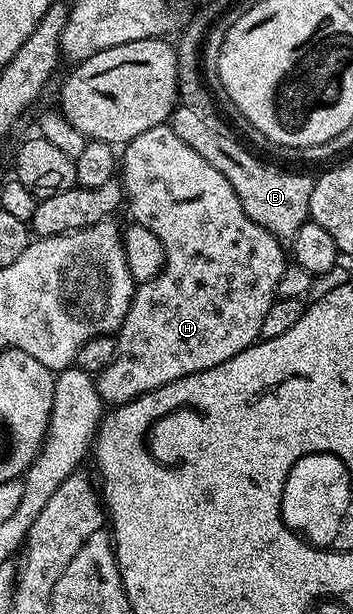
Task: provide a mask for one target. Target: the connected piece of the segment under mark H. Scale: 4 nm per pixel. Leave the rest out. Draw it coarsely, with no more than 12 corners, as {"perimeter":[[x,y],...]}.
{"perimeter":[[170,124],[122,146],[136,288],[100,399],[260,340],[289,264]]}

